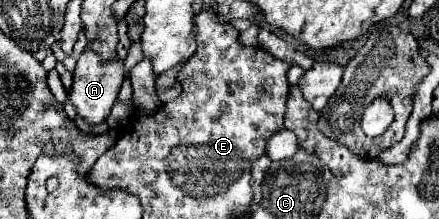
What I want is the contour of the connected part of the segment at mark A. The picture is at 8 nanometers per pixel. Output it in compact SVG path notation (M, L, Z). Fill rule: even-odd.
M86 45L84 53L78 57L76 69L74 69L74 81L70 89L70 99L78 109L78 115L84 117L88 123L102 123L114 101L118 99L120 85L124 81L124 61L120 57L112 57L110 61L102 61L102 57L92 51L90 45Z

